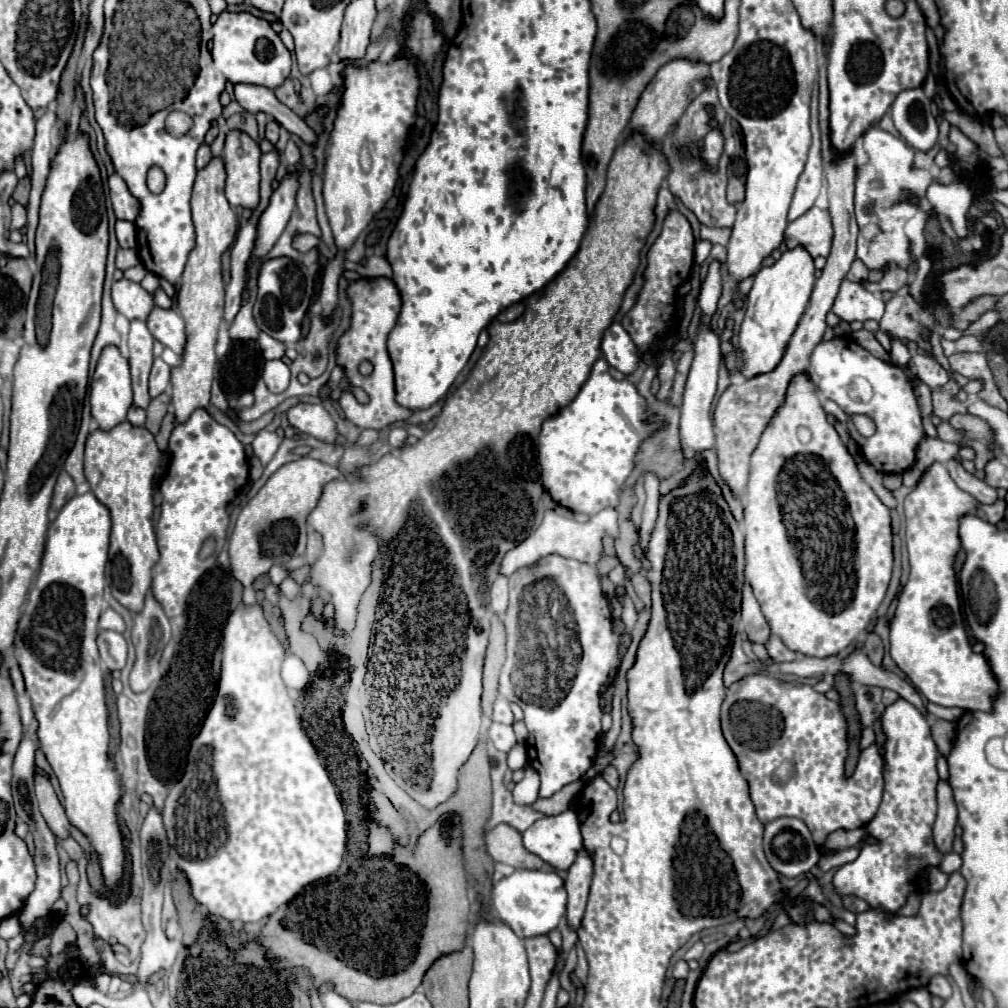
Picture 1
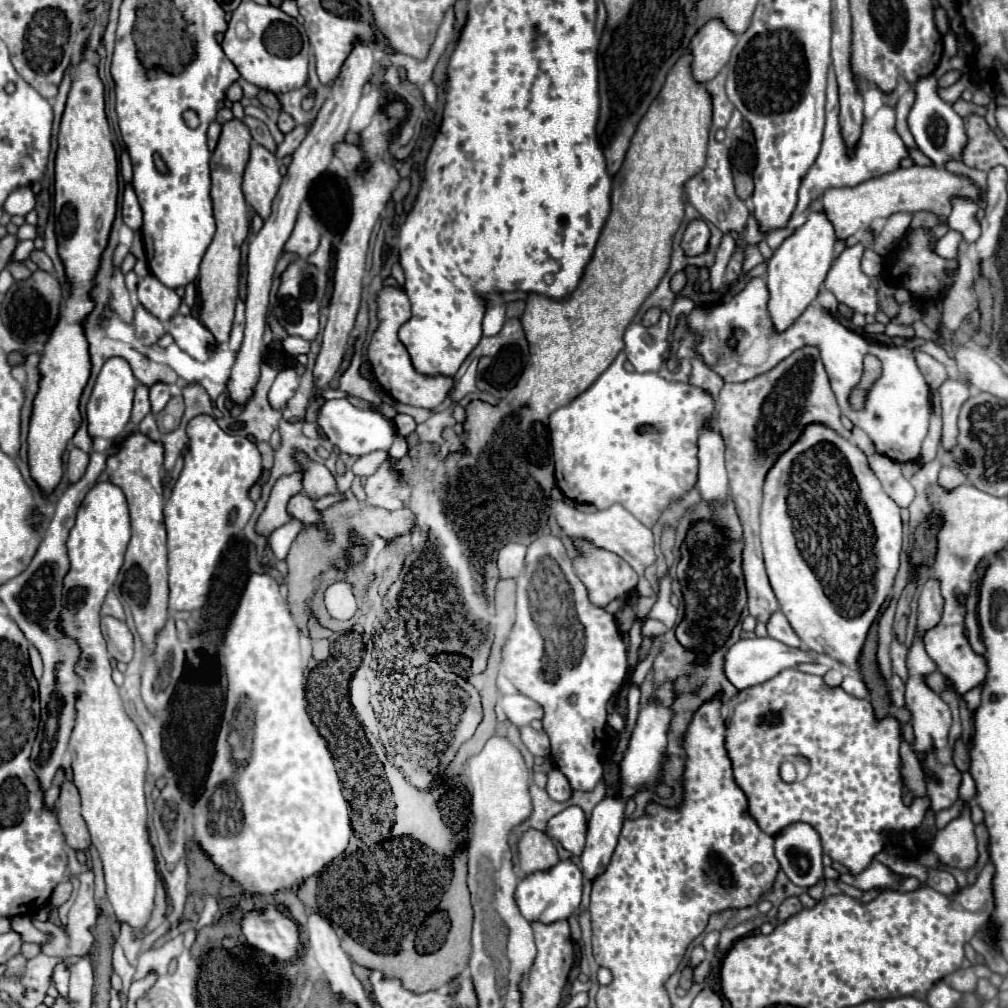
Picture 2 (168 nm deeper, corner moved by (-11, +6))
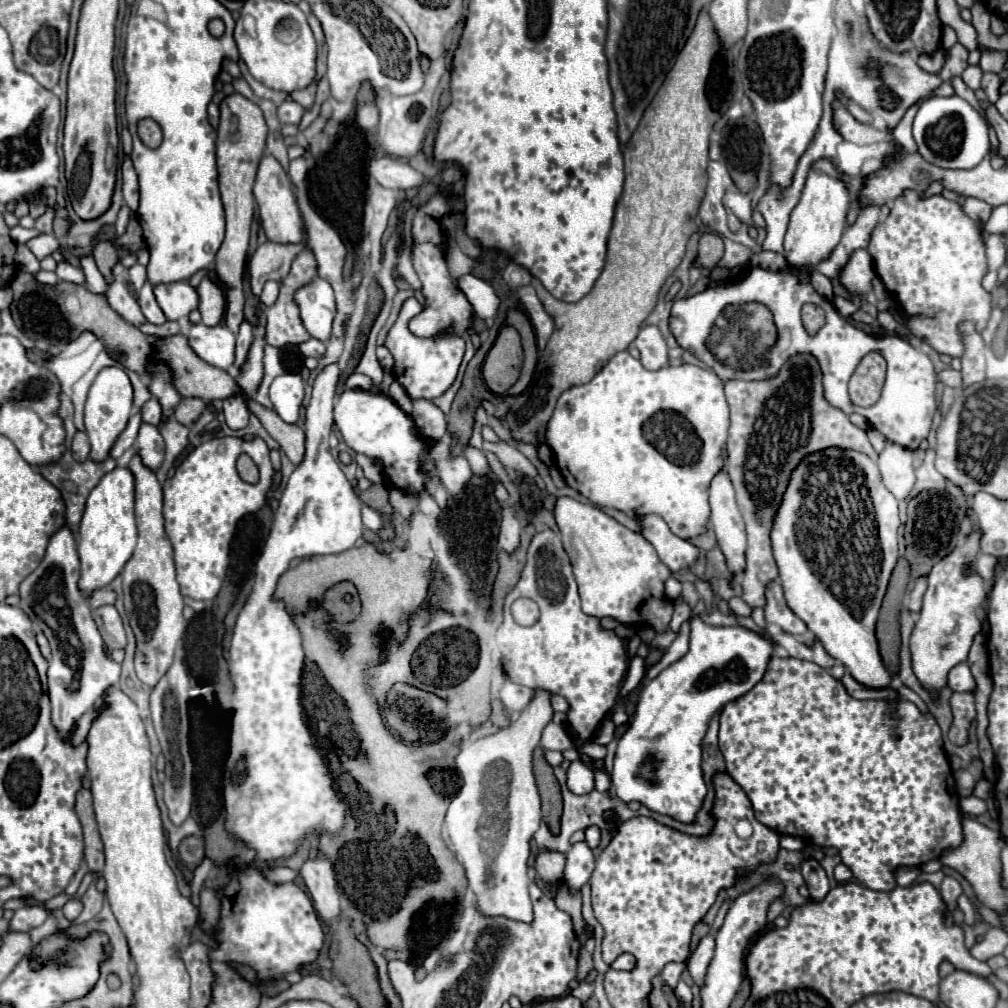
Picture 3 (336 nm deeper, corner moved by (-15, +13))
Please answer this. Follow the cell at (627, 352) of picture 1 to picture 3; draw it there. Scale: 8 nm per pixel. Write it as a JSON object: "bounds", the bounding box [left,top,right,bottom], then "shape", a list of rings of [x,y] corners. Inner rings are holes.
{"bounds":[634,327,668,371],"shape":[[[642,327],[634,345],[640,351],[640,361],[648,371],[658,371],[668,365],[668,347],[656,327]]]}

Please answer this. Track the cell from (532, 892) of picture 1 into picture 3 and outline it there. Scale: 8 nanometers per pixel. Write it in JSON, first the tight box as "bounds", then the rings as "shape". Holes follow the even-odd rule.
{"bounds":[564,841,594,891],"shape":[[[586,841],[574,843],[570,851],[566,853],[566,873],[564,883],[570,887],[570,891],[580,891],[584,883],[588,883],[590,875],[594,871],[594,855],[592,849],[586,845]]]}

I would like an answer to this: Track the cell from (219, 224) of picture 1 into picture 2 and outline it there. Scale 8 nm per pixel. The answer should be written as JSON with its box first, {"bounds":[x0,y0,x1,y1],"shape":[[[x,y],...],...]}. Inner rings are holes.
{"bounds":[198,120,250,346],"shape":[[[230,120],[222,126],[222,134],[218,140],[218,146],[210,158],[212,168],[212,206],[214,206],[214,218],[216,218],[216,234],[212,238],[212,244],[208,246],[202,264],[200,264],[200,276],[198,276],[198,316],[200,322],[212,332],[216,346],[222,342],[228,342],[232,320],[234,320],[234,304],[238,298],[239,274],[240,274],[240,246],[248,236],[250,228],[250,216],[248,206],[242,196],[242,174],[250,156],[250,132],[240,120]]]}

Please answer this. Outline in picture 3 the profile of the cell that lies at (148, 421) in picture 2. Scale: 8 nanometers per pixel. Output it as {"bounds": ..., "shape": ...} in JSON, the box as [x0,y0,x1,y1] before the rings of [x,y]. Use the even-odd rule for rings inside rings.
{"bounds":[136,423,164,471],"shape":[[[146,423],[140,425],[138,439],[136,439],[136,453],[140,455],[142,463],[152,471],[156,471],[162,465],[162,461],[164,461],[164,439],[162,439],[158,427],[146,425]]]}

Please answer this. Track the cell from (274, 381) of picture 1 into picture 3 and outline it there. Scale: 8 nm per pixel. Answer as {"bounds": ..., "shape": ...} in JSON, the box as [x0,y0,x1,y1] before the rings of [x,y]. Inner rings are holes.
{"bounds":[270,373,304,423],"shape":[[[284,373],[274,379],[270,385],[270,399],[274,405],[274,411],[286,421],[296,423],[300,405],[304,399],[304,383],[302,377],[296,373]]]}

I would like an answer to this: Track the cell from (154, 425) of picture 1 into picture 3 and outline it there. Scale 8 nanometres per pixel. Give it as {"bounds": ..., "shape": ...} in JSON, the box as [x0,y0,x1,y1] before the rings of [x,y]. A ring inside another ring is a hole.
{"bounds":[174,399,208,427],"shape":[[[182,399],[182,403],[174,411],[174,419],[186,427],[192,427],[192,423],[208,409],[208,403],[204,399]]]}

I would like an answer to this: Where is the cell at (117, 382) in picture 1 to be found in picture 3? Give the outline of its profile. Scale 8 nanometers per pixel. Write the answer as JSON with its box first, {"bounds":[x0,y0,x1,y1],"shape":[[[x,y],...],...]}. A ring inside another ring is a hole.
{"bounds":[84,367,132,463],"shape":[[[106,367],[98,373],[94,379],[90,391],[88,391],[88,401],[86,401],[86,413],[84,413],[84,423],[86,423],[86,433],[90,439],[90,459],[94,463],[102,463],[110,457],[110,449],[118,435],[124,431],[128,419],[132,413],[132,385],[130,379],[126,377],[124,369],[120,367]]]}

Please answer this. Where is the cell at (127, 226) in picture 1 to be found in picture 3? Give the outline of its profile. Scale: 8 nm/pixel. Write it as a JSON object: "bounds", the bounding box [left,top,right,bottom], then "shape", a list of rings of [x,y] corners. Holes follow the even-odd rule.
{"bounds":[122,155,138,211],"shape":[[[126,155],[124,157],[124,163],[122,163],[122,193],[124,193],[124,201],[126,205],[136,211],[138,207],[138,177],[136,177],[136,171],[132,167],[132,161],[130,157]]]}

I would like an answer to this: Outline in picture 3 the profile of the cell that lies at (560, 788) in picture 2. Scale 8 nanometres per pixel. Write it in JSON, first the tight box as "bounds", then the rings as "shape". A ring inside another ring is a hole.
{"bounds":[568,761,594,795],"shape":[[[574,761],[568,769],[568,789],[576,791],[578,795],[590,793],[594,789],[594,773],[582,761]]]}

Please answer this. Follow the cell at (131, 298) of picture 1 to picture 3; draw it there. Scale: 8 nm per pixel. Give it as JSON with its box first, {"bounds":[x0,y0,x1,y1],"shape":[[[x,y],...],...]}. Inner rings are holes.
{"bounds":[154,281,200,321],"shape":[[[190,281],[158,285],[158,287],[154,287],[154,295],[156,295],[166,319],[170,319],[170,321],[186,319],[188,313],[198,309],[198,303],[200,303],[198,293],[190,285]]]}

